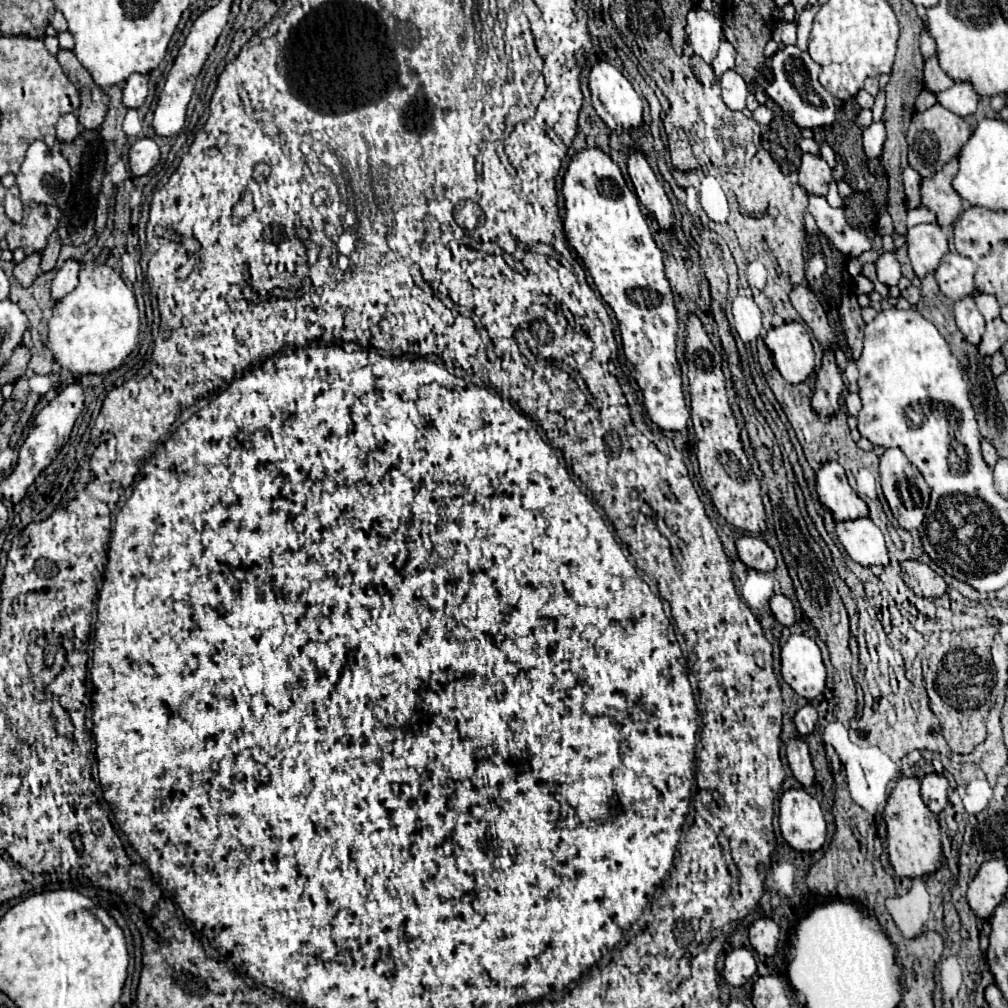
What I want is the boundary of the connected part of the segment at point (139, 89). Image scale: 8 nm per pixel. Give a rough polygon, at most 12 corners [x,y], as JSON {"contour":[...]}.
{"contour":[[132,74],[124,84],[124,106],[140,108],[148,76]]}

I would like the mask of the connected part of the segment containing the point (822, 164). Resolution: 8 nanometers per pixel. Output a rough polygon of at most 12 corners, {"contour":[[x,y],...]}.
{"contour":[[804,154],[800,186],[826,196],[832,170],[824,158]]}

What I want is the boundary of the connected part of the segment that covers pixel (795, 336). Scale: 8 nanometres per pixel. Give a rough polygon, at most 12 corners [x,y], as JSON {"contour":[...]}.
{"contour":[[802,324],[772,328],[764,342],[786,382],[814,372],[810,334]]}

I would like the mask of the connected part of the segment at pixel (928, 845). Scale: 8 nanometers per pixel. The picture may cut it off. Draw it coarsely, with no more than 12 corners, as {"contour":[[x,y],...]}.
{"contour":[[904,776],[888,796],[888,856],[896,876],[944,864],[938,818]]}

